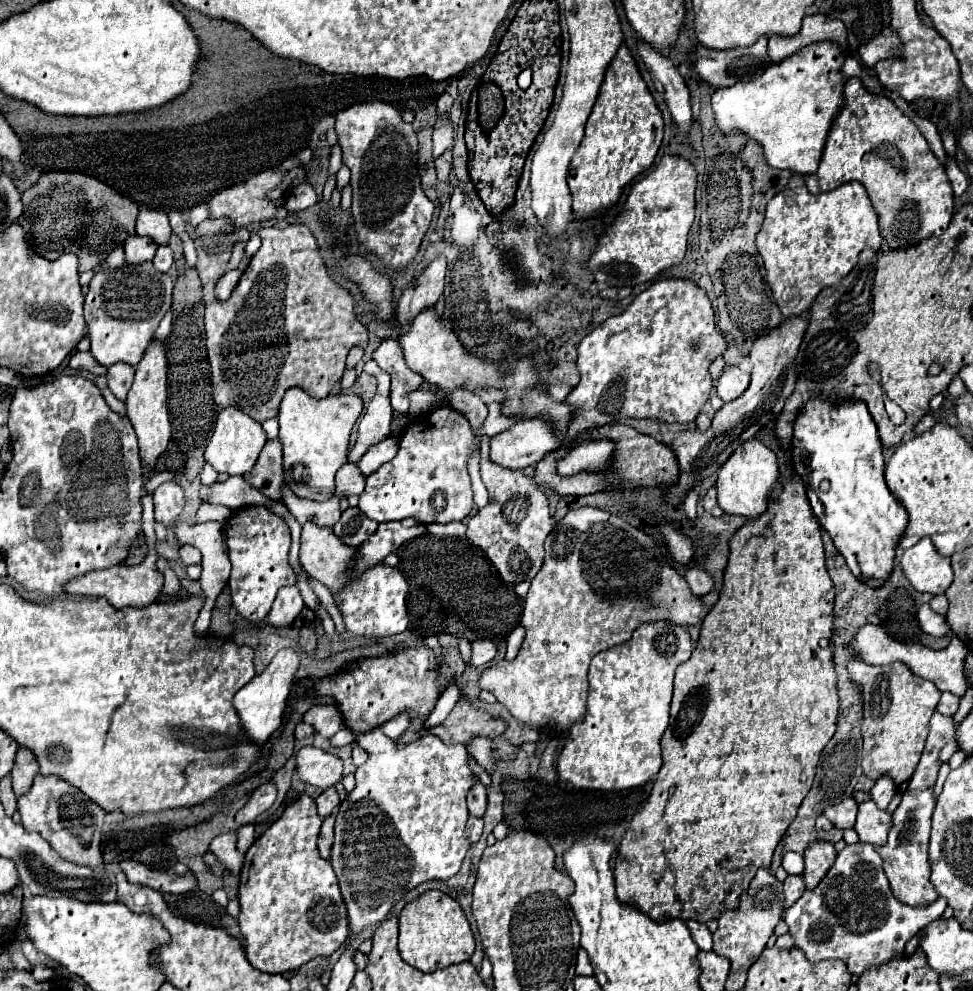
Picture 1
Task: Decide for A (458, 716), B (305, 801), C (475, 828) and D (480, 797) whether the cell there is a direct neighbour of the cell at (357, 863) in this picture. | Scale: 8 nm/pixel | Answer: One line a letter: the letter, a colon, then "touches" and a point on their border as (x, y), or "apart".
A: touches (444, 741)
B: touches (340, 895)
C: touches (466, 832)
D: touches (466, 800)

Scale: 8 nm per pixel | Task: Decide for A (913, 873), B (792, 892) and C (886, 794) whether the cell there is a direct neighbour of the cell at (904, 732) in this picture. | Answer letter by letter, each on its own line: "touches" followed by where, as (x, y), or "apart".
A: touches (923, 745)
B: apart
C: touches (887, 778)

